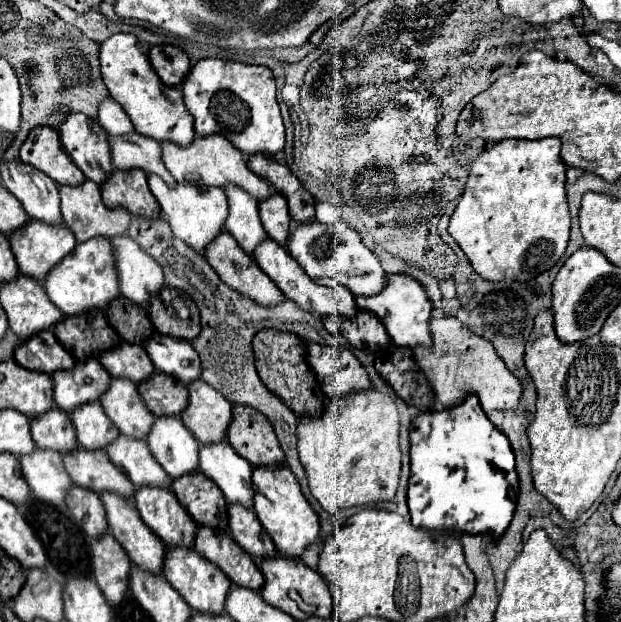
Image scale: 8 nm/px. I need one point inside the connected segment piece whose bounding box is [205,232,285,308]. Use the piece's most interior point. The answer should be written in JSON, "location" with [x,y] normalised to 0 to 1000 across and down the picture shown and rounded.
{"location":[385,436]}

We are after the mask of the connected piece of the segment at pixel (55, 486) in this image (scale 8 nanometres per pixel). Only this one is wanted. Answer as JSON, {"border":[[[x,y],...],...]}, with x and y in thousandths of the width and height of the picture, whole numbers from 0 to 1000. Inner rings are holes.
{"border":[[[56,720],[50,733],[37,733],[31,743],[53,797],[76,814],[101,817],[105,797],[118,781],[101,752],[101,733],[95,733],[95,727],[63,727],[63,720]]]}

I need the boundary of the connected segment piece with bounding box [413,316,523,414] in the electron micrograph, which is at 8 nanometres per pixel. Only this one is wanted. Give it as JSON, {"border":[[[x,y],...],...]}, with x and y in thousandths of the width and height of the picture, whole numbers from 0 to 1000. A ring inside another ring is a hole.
{"border":[[[704,511],[694,514],[694,559],[671,559],[665,566],[675,595],[691,611],[700,630],[700,656],[723,659],[742,650],[755,633],[765,633],[781,659],[781,666],[794,659],[829,659],[839,646],[842,621],[839,614],[816,595],[810,579],[800,572],[791,550],[758,534],[752,524],[742,524],[733,511]]]}

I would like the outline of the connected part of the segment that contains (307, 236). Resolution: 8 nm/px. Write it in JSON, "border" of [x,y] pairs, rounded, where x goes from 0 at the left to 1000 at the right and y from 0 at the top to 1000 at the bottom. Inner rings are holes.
{"border":[[[514,357],[504,360],[478,360],[469,370],[469,386],[462,389],[462,402],[491,434],[491,441],[517,460],[549,457],[565,466],[568,476],[607,476],[623,460],[623,437],[610,424],[610,415],[581,389],[578,376],[565,370],[556,357],[543,357],[539,363],[523,363]]]}

